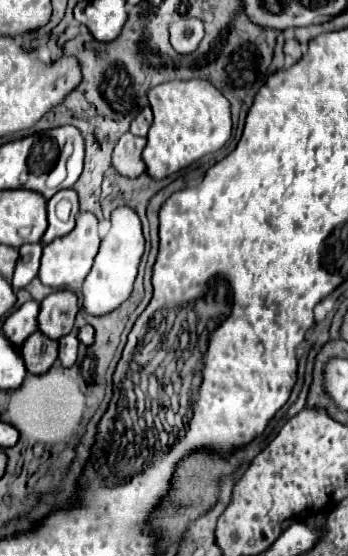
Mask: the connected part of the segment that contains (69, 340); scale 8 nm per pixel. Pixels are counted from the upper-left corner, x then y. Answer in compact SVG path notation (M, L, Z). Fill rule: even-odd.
M73 332L59 340L59 360L61 360L61 364L65 368L75 364L77 352L79 352L79 340L77 340L77 336Z

